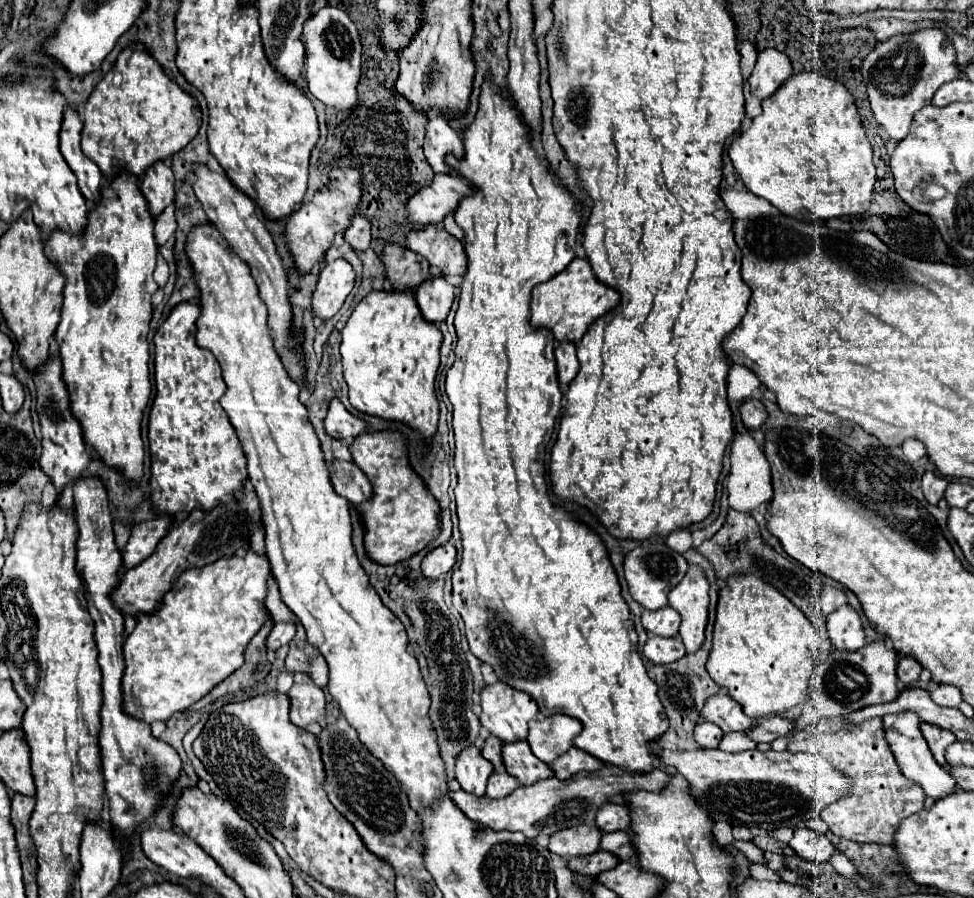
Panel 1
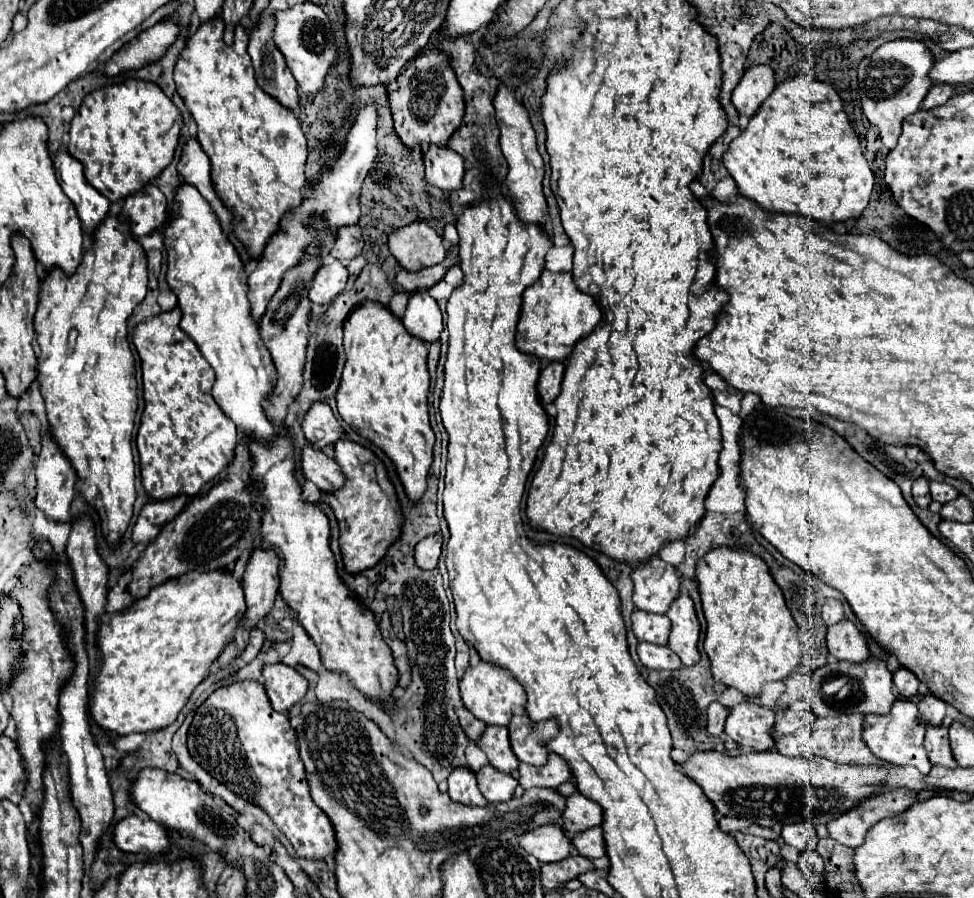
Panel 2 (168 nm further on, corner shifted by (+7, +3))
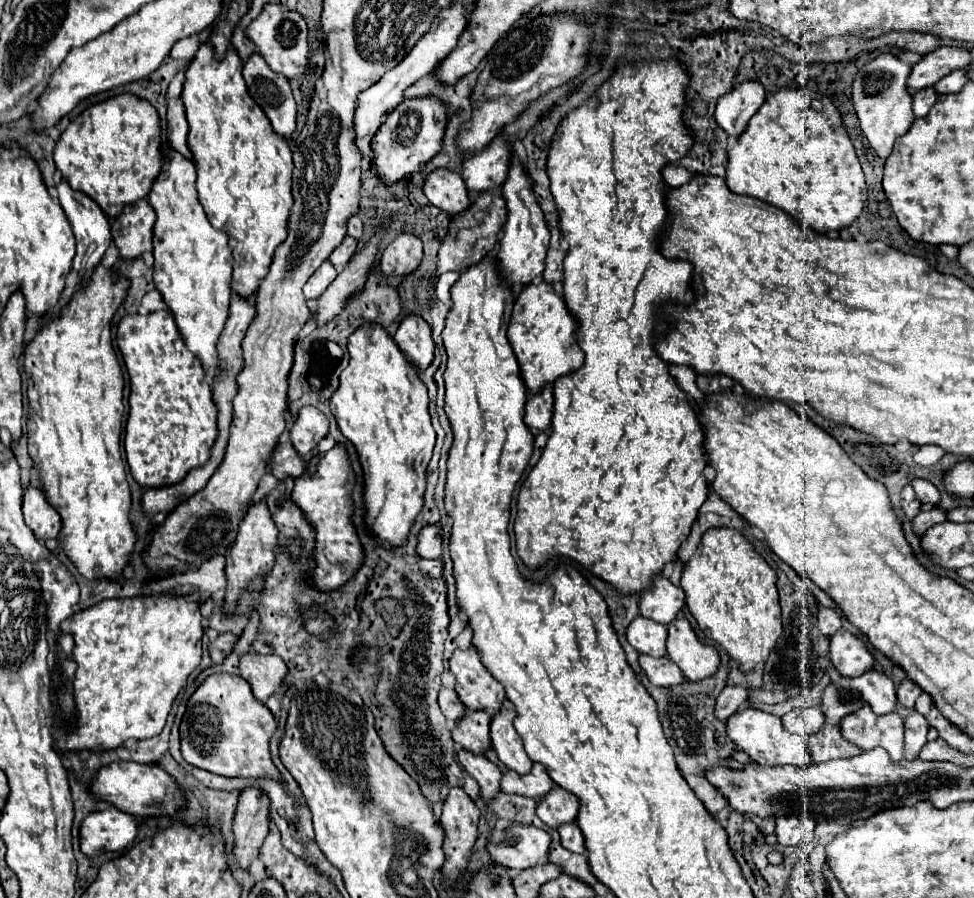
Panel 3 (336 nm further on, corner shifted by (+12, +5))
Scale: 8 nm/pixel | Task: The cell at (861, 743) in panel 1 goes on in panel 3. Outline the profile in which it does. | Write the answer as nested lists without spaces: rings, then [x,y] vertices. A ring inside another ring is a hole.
[[[826,724],[824,730],[818,734],[812,734],[808,740],[808,750],[814,758],[814,762],[828,762],[832,758],[852,758],[854,754],[860,754],[862,750],[850,746],[842,734],[838,734],[838,726]]]

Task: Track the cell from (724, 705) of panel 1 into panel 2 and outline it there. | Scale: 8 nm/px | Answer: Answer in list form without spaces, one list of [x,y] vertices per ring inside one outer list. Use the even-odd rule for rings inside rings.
[[[741,702],[735,706],[729,706],[729,716],[725,722],[725,736],[735,740],[741,746],[749,746],[751,750],[767,750],[773,744],[773,724],[775,724],[775,712],[761,708],[753,702]]]

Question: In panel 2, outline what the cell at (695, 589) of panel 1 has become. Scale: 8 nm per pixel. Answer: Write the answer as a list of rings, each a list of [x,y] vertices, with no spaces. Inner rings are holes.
[[[679,594],[673,604],[667,610],[667,616],[671,618],[671,636],[669,636],[669,648],[677,652],[683,666],[691,666],[699,662],[699,620],[695,616],[695,606],[689,594]]]

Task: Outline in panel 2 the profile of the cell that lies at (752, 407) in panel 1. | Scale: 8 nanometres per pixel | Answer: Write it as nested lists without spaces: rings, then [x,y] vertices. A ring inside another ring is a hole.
[[[729,388],[727,394],[721,392],[721,390],[713,390],[713,396],[715,396],[715,402],[717,402],[717,404],[721,404],[721,406],[729,408],[731,412],[739,414],[739,402],[741,402],[741,398],[743,398],[743,392],[739,392],[737,388]]]

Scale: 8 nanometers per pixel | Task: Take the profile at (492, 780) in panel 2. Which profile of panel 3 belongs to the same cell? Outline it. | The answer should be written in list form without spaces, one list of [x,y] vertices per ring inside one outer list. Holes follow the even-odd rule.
[[[468,750],[458,752],[458,762],[466,768],[466,772],[470,772],[476,778],[486,798],[498,794],[498,782],[502,778],[502,772],[494,762],[486,760],[482,754],[474,754]]]

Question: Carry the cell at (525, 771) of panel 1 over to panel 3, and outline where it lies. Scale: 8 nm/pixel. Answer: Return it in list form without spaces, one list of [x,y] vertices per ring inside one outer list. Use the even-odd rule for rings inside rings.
[[[466,710],[452,730],[454,742],[470,752],[484,754],[484,750],[490,748],[490,718],[486,710]]]

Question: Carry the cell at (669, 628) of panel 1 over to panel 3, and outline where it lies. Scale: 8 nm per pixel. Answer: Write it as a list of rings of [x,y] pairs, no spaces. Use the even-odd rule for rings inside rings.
[[[638,616],[628,632],[628,642],[640,652],[640,654],[648,654],[654,658],[662,658],[666,656],[666,638],[668,638],[668,628],[650,622],[648,618]]]

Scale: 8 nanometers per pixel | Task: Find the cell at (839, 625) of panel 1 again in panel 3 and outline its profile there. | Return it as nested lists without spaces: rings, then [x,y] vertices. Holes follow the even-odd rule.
[[[838,630],[838,634],[834,634],[834,638],[830,640],[830,660],[840,676],[846,678],[862,676],[876,664],[866,644],[846,630]]]

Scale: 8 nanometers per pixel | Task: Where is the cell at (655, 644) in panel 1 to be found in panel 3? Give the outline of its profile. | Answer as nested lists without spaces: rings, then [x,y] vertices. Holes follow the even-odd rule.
[[[640,654],[640,666],[654,686],[668,688],[668,686],[676,686],[684,682],[684,674],[668,658],[650,658]]]

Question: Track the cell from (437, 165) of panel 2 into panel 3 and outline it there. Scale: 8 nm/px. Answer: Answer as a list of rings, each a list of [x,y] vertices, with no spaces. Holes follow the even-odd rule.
[[[438,168],[436,172],[432,172],[428,176],[422,190],[424,190],[426,198],[430,200],[430,204],[440,208],[448,216],[456,216],[470,206],[470,196],[468,196],[466,184],[464,184],[462,176],[452,170]]]

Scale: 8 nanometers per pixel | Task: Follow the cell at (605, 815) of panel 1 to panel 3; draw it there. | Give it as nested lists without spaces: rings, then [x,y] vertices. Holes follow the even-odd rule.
[[[554,786],[536,806],[536,816],[550,828],[574,822],[576,814],[578,814],[578,798],[574,798],[572,794],[568,794],[558,786]]]

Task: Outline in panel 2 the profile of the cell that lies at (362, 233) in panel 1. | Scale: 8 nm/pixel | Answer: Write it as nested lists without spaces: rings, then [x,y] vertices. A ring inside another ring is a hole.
[[[343,226],[337,232],[337,240],[335,246],[331,250],[331,256],[341,260],[341,262],[349,262],[355,256],[359,256],[363,250],[363,238],[361,238],[361,228],[355,226]]]

